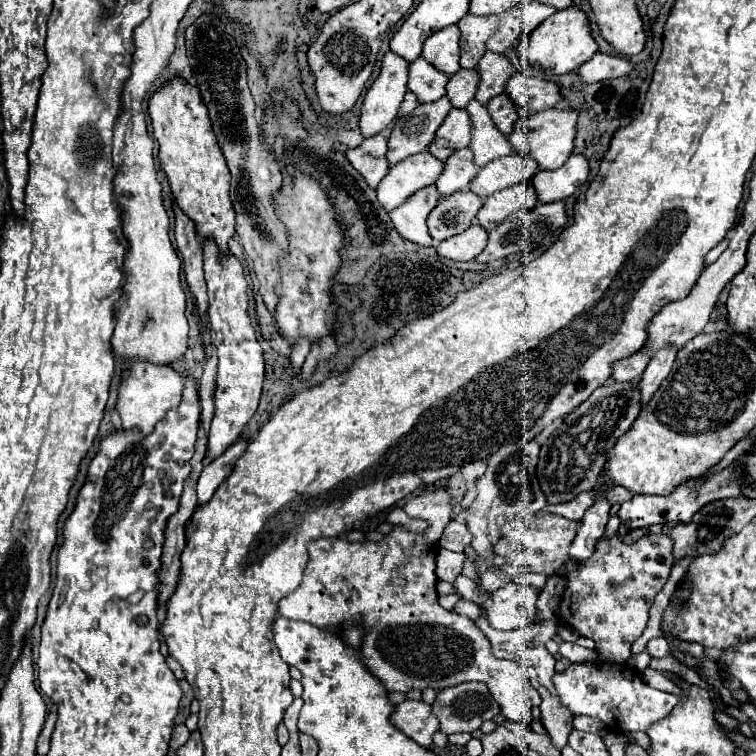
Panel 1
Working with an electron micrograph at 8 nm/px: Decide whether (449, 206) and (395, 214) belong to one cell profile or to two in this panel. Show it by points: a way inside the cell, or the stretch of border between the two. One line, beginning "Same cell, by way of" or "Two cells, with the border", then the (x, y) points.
Two cells, with the border (436, 243), (430, 235), (427, 220), (432, 209), (438, 205), (443, 196)

